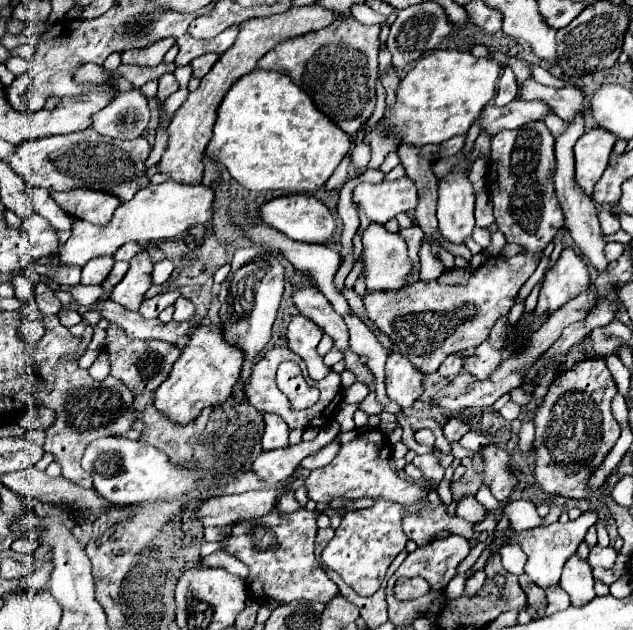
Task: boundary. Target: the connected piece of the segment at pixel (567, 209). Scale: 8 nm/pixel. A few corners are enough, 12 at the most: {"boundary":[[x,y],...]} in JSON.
{"boundary":[[584,120],[556,140],[554,186],[564,224],[598,272],[608,268],[592,198],[574,180],[576,140]]}

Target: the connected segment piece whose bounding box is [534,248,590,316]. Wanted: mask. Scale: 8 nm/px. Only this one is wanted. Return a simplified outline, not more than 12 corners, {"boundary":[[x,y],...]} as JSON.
{"boundary":[[564,248],[540,286],[534,316],[556,312],[586,290],[590,272]]}

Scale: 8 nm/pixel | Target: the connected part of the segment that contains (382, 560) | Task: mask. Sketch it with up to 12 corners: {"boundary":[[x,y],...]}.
{"boundary":[[400,504],[348,512],[322,562],[374,594],[408,542]]}

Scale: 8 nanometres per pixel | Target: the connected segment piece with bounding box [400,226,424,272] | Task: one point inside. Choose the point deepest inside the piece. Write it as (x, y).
(413, 235)

